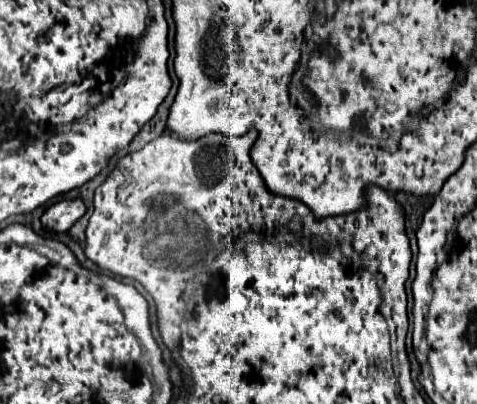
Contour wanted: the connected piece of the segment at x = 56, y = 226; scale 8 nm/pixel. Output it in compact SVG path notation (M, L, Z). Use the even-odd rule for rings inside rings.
M72 199L72 201L58 201L54 205L50 205L44 215L42 215L42 225L48 231L54 233L64 233L68 231L82 215L86 213L86 207L80 199Z

